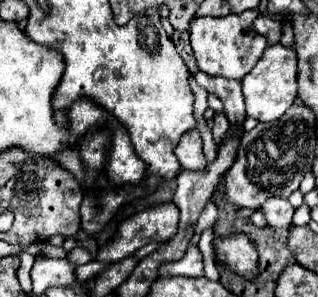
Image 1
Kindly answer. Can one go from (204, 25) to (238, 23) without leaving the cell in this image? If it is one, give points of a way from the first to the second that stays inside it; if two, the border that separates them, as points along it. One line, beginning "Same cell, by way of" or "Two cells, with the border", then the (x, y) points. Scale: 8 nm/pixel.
Same cell, by way of (223, 31)

